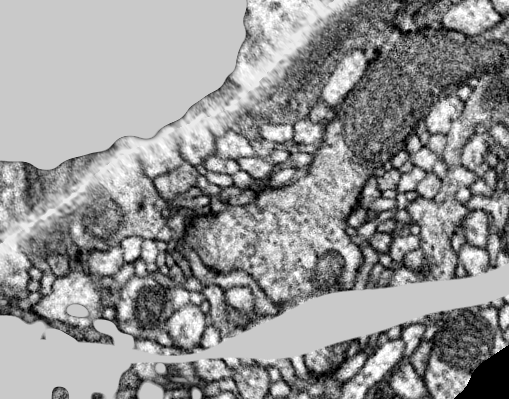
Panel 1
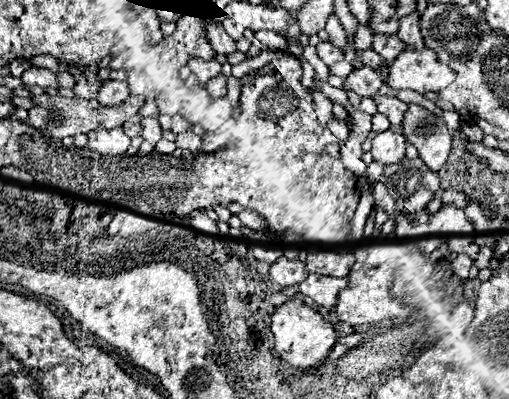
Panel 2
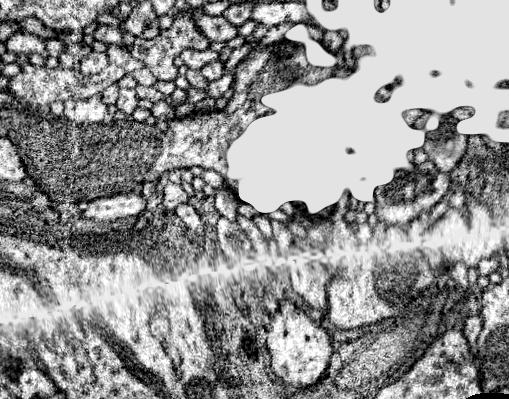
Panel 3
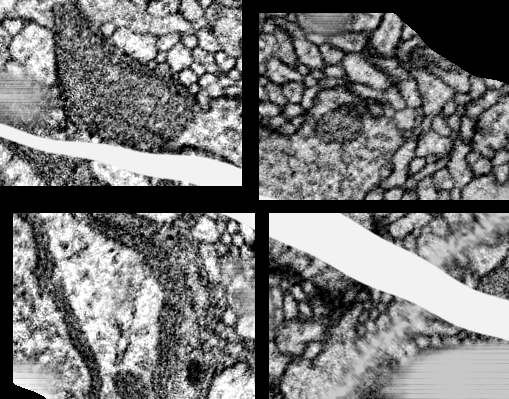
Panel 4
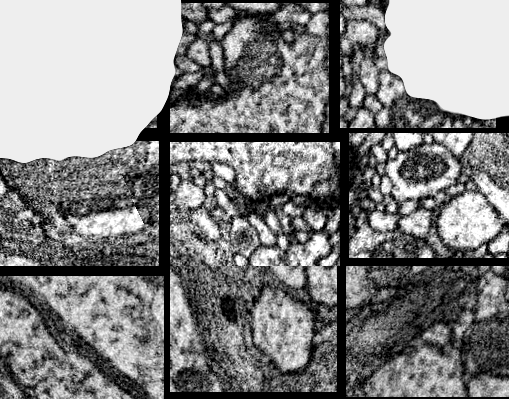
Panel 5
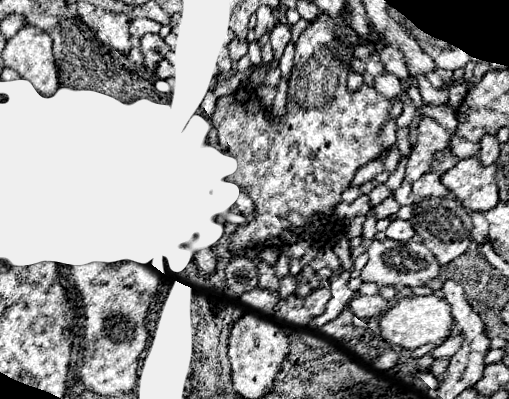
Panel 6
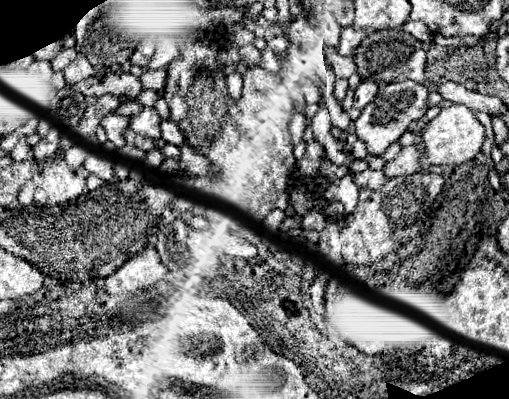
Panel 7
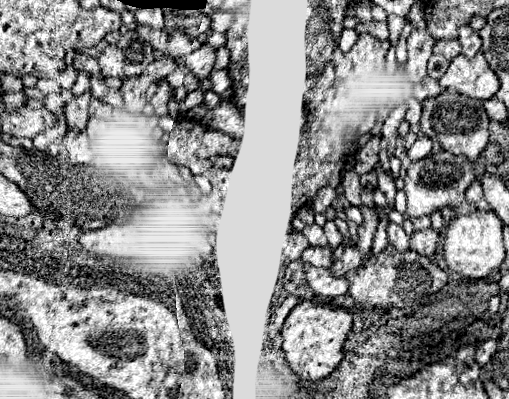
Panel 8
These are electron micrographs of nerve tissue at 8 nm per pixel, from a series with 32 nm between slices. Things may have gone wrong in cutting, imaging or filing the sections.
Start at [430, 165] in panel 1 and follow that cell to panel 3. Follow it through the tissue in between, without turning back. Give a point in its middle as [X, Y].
[129, 100]

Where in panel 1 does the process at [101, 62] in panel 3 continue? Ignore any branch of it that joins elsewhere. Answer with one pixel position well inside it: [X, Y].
[475, 150]

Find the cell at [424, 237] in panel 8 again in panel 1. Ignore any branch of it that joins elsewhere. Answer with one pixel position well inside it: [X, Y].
[105, 264]

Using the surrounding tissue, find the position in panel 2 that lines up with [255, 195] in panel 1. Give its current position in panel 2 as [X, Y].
[283, 233]

